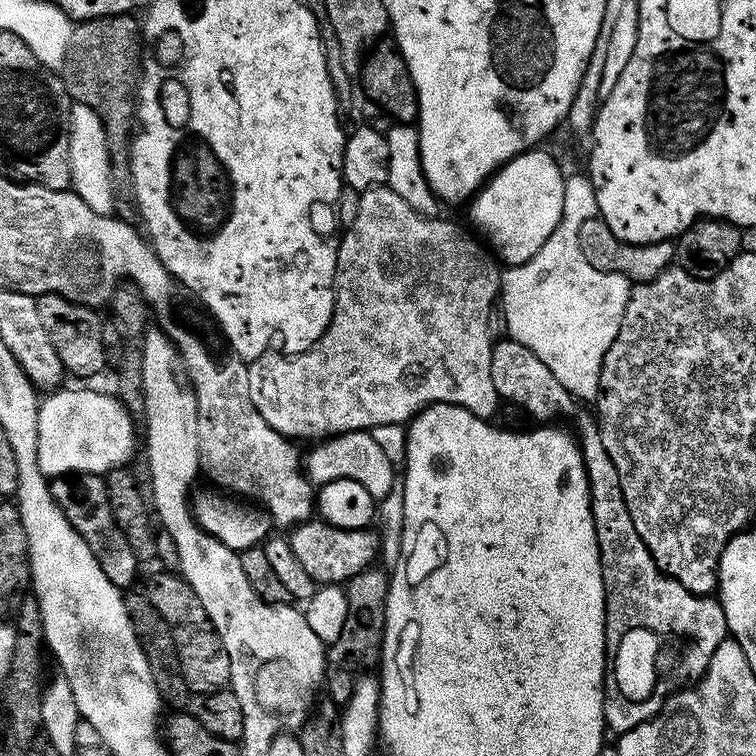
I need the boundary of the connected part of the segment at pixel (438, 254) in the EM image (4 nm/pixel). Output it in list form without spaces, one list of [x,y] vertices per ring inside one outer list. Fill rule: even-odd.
[[[387,183],[376,184],[372,188],[361,191],[358,198],[360,198],[360,205],[356,208],[356,217],[353,218],[349,228],[347,225],[343,229],[340,236],[340,249],[336,263],[336,301],[330,326],[326,326],[322,338],[318,338],[314,346],[299,352],[297,356],[285,356],[283,352],[269,350],[248,364],[250,398],[258,414],[262,414],[262,418],[266,418],[266,422],[271,428],[278,430],[278,434],[296,442],[316,440],[319,436],[327,438],[338,432],[377,430],[376,428],[384,428],[387,424],[404,426],[429,404],[462,405],[470,410],[470,414],[491,421],[492,415],[502,404],[502,398],[497,394],[496,356],[494,348],[492,352],[492,336],[488,333],[488,319],[492,316],[492,304],[494,308],[500,295],[502,268],[497,257],[483,243],[480,245],[466,229],[459,228],[448,220],[442,220],[443,218],[426,217],[418,213],[405,199],[388,188]]]

